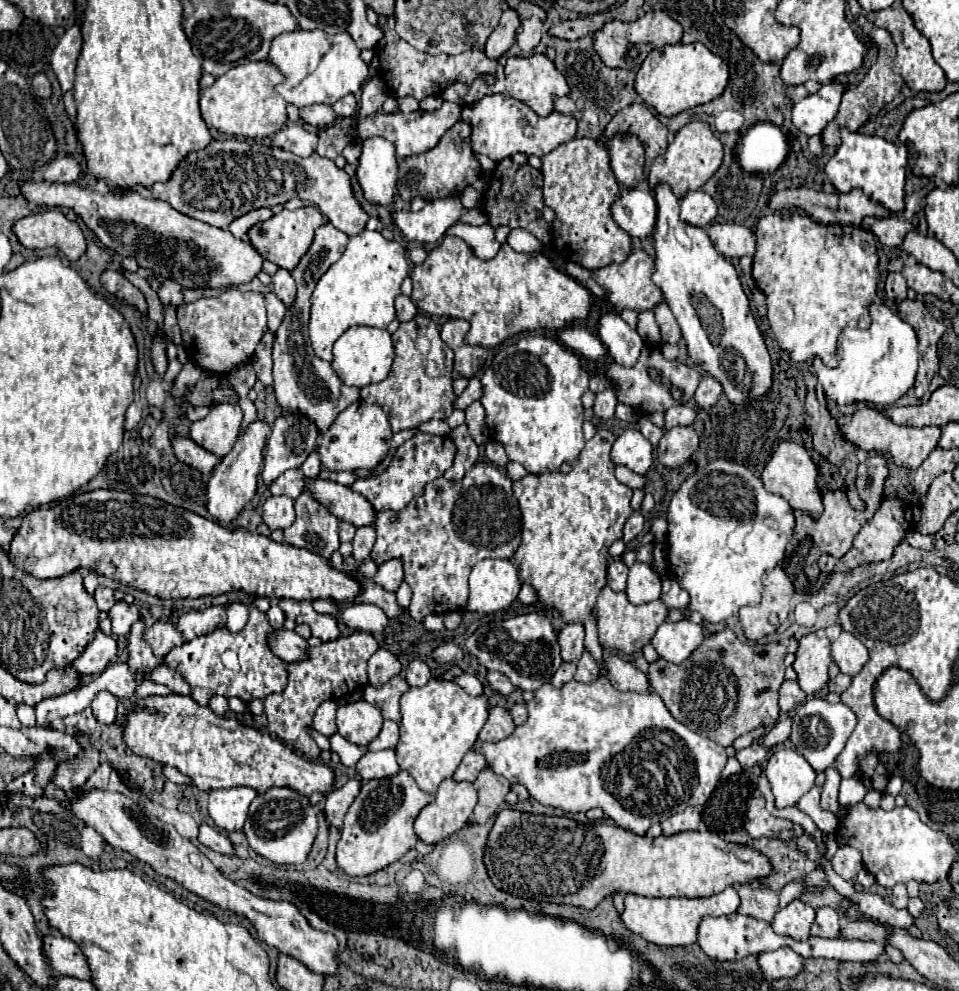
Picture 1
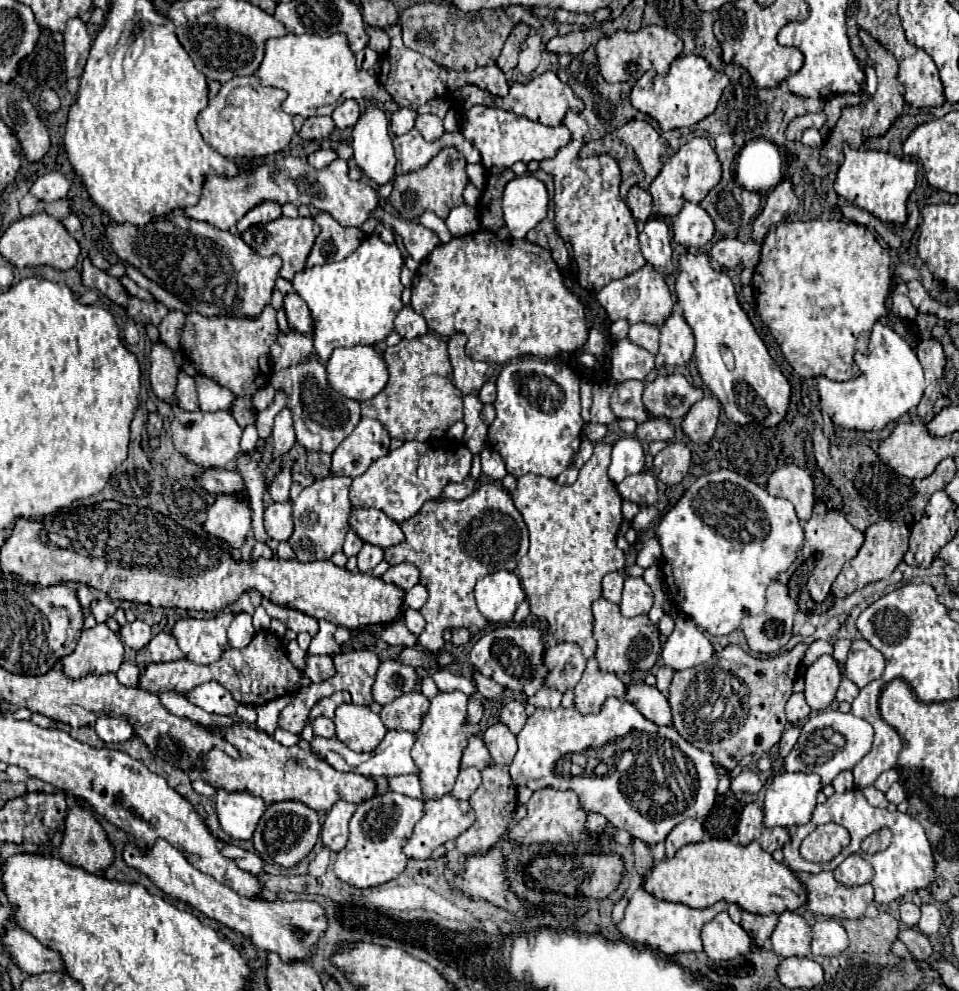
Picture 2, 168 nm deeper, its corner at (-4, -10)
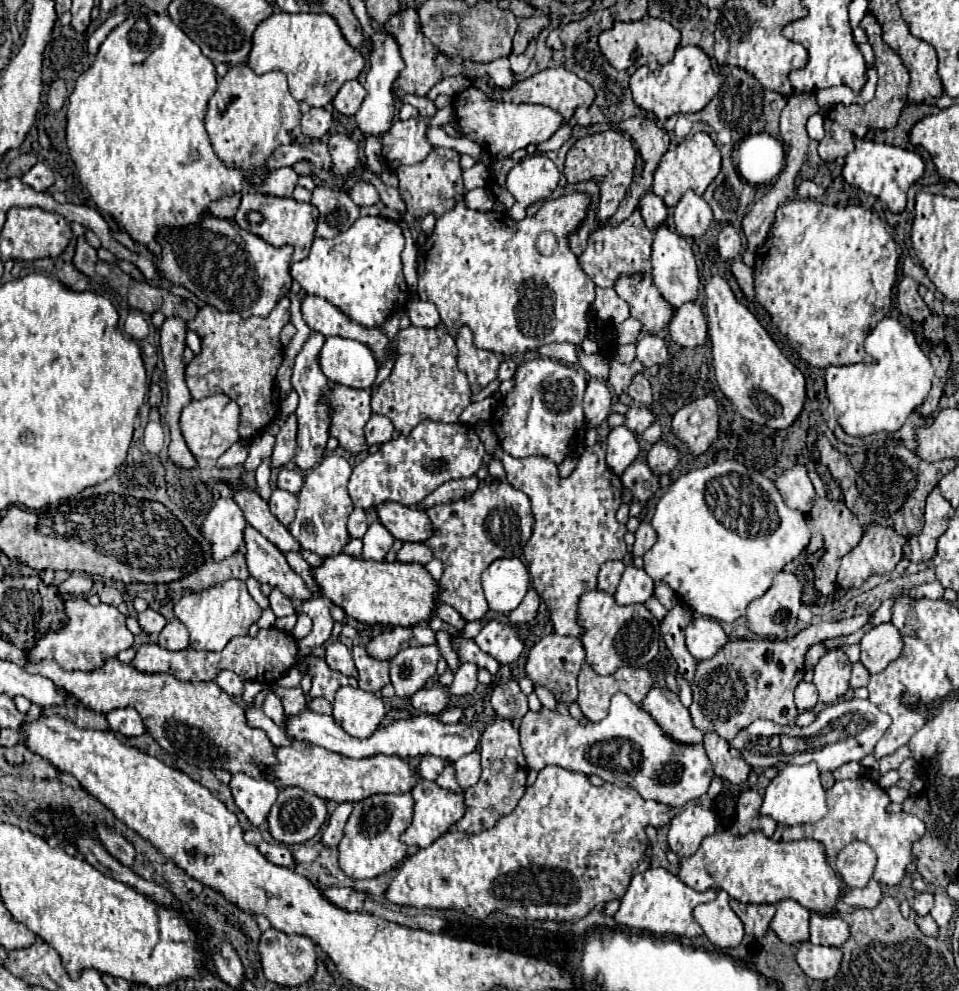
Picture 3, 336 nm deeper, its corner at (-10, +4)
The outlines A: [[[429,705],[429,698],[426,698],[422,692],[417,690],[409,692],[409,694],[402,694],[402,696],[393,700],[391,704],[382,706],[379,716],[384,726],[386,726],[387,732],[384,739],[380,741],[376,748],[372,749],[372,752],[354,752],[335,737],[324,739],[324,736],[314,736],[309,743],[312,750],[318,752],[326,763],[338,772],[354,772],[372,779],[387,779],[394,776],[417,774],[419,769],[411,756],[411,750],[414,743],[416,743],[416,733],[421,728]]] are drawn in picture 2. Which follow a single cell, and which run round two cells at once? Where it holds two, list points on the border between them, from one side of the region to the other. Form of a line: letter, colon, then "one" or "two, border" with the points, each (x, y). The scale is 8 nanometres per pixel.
A: two, border (387, 730), (397, 729), (413, 731), (415, 733)

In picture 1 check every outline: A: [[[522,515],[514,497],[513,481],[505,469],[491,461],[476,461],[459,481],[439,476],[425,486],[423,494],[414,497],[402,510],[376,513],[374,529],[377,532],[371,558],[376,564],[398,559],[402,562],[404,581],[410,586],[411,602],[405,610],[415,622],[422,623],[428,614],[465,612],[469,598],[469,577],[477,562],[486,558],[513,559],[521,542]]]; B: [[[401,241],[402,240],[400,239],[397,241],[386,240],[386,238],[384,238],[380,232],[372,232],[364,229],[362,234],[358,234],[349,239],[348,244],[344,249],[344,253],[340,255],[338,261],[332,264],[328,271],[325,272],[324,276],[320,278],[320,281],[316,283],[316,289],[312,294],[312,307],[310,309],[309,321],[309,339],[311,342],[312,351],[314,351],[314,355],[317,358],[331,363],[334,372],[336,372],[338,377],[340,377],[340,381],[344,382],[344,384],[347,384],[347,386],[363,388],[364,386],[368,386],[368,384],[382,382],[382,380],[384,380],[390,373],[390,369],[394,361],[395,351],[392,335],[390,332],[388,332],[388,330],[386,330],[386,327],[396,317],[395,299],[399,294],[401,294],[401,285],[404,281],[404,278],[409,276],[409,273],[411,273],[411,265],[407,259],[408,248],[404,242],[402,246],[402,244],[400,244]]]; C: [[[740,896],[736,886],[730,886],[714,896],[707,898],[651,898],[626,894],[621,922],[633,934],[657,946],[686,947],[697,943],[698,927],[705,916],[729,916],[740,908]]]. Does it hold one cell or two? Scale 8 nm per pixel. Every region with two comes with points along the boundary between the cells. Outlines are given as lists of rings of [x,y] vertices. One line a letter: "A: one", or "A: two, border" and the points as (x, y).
A: one
B: two, border (385, 329), (364, 324), (352, 325), (333, 344), (331, 363)
C: one

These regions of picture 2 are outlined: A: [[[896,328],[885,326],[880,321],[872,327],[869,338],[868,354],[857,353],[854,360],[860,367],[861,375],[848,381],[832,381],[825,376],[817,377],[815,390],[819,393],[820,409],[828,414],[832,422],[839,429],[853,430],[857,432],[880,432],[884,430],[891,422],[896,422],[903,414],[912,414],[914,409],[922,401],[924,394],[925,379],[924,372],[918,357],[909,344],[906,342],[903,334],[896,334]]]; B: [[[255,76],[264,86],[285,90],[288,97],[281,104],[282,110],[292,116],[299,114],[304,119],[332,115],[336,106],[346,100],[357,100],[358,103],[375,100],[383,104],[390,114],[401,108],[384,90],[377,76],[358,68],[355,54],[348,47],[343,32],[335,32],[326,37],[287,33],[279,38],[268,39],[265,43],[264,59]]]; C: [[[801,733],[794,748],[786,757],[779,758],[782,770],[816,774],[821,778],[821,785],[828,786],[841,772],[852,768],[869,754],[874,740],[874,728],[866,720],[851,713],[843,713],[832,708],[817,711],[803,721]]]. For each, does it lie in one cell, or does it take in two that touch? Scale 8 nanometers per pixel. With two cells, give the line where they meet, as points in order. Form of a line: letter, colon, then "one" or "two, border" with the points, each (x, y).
A: one
B: one
C: one

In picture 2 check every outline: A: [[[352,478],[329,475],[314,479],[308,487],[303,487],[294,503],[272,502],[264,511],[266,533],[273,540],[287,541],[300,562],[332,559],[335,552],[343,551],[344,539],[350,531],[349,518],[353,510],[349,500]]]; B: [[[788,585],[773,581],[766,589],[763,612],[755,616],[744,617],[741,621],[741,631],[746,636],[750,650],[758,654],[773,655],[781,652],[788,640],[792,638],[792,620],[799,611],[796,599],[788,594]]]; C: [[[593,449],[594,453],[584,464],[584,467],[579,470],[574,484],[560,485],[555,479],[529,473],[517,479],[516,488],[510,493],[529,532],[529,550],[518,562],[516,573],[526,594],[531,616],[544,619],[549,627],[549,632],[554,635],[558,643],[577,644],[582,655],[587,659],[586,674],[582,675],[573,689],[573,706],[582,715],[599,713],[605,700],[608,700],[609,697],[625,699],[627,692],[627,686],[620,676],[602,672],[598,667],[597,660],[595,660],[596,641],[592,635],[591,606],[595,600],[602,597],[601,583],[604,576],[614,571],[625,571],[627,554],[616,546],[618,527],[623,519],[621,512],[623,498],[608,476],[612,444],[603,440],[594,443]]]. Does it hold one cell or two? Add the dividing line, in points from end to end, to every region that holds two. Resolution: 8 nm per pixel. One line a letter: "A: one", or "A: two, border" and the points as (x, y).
A: two, border (292, 503), (291, 517), (293, 530), (287, 540)
B: one
C: one

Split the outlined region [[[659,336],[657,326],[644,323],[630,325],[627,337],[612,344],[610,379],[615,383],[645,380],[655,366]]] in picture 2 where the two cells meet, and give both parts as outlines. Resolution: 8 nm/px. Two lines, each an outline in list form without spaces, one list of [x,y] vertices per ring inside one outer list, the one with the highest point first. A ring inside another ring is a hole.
[[[644,323],[630,325],[627,334],[628,340],[645,348],[654,355],[657,355],[659,352],[659,336],[659,327]]]
[[[627,337],[614,342],[610,352],[610,379],[615,383],[624,383],[624,380],[645,380],[646,375],[655,366],[655,355],[634,344]]]

